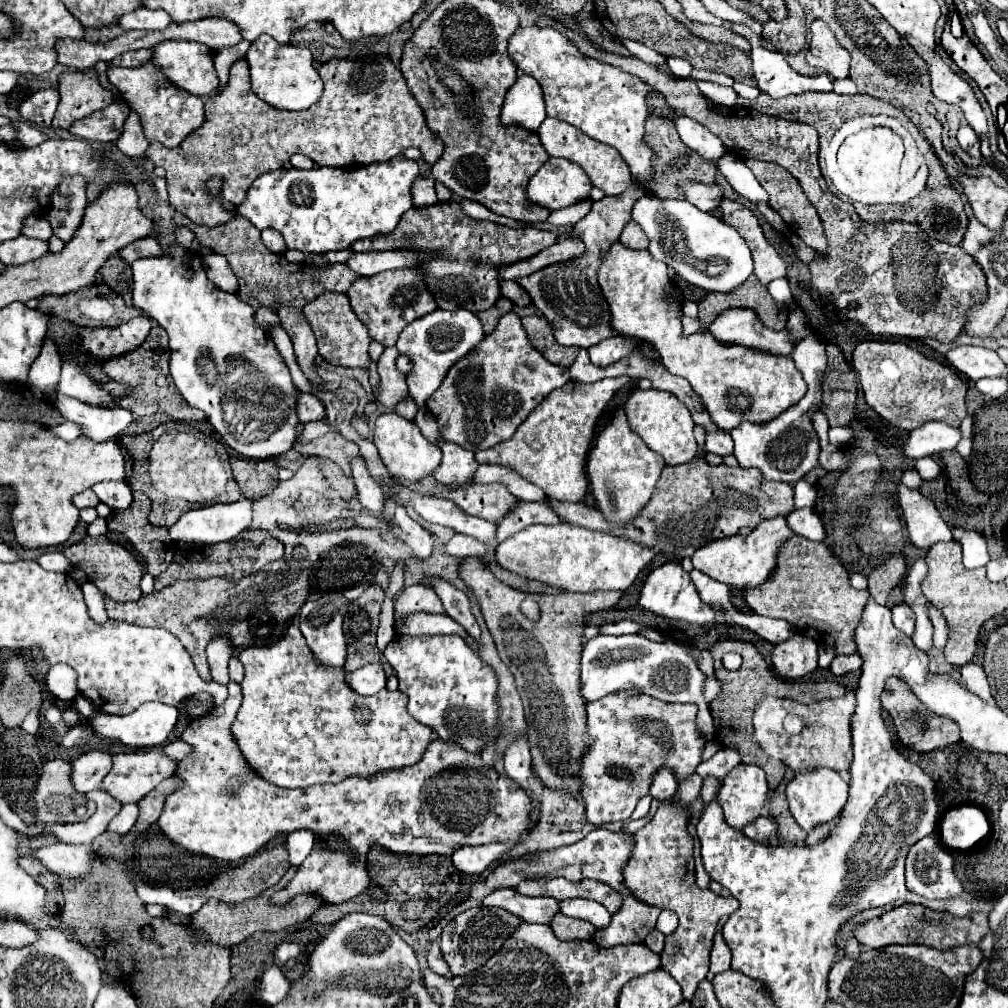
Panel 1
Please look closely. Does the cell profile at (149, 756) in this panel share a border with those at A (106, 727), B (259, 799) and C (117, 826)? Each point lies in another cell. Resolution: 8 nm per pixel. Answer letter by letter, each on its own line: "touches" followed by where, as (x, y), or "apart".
A: touches (147, 748)
B: touches (175, 768)
C: touches (130, 803)

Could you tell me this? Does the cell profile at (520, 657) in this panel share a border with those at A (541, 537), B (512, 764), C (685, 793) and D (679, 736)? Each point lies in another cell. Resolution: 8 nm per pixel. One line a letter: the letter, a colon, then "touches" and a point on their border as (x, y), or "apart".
A: touches (592, 590)
B: touches (530, 756)
C: apart
D: touches (584, 751)

